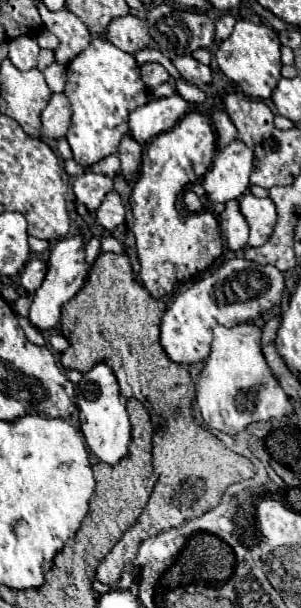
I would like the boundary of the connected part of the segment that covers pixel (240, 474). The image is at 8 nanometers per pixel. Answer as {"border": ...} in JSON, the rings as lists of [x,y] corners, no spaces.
{"border":[[[103,252],[99,254],[83,288],[61,310],[61,332],[69,340],[69,348],[61,356],[61,364],[67,370],[79,370],[83,374],[89,372],[97,362],[109,364],[119,380],[121,396],[125,399],[137,398],[147,408],[150,418],[165,420],[165,427],[160,427],[153,434],[153,468],[159,474],[153,494],[137,522],[125,532],[125,536],[97,566],[97,580],[107,586],[115,586],[119,582],[125,566],[135,560],[135,554],[143,540],[169,528],[181,526],[187,520],[199,518],[201,514],[205,514],[221,502],[223,492],[231,484],[255,476],[255,466],[249,458],[229,450],[217,436],[213,436],[213,432],[195,426],[195,420],[191,416],[191,403],[195,397],[195,386],[191,376],[181,364],[169,360],[163,346],[159,344],[159,324],[166,308],[163,300],[155,300],[139,282],[135,282],[129,258],[125,254]]]}

